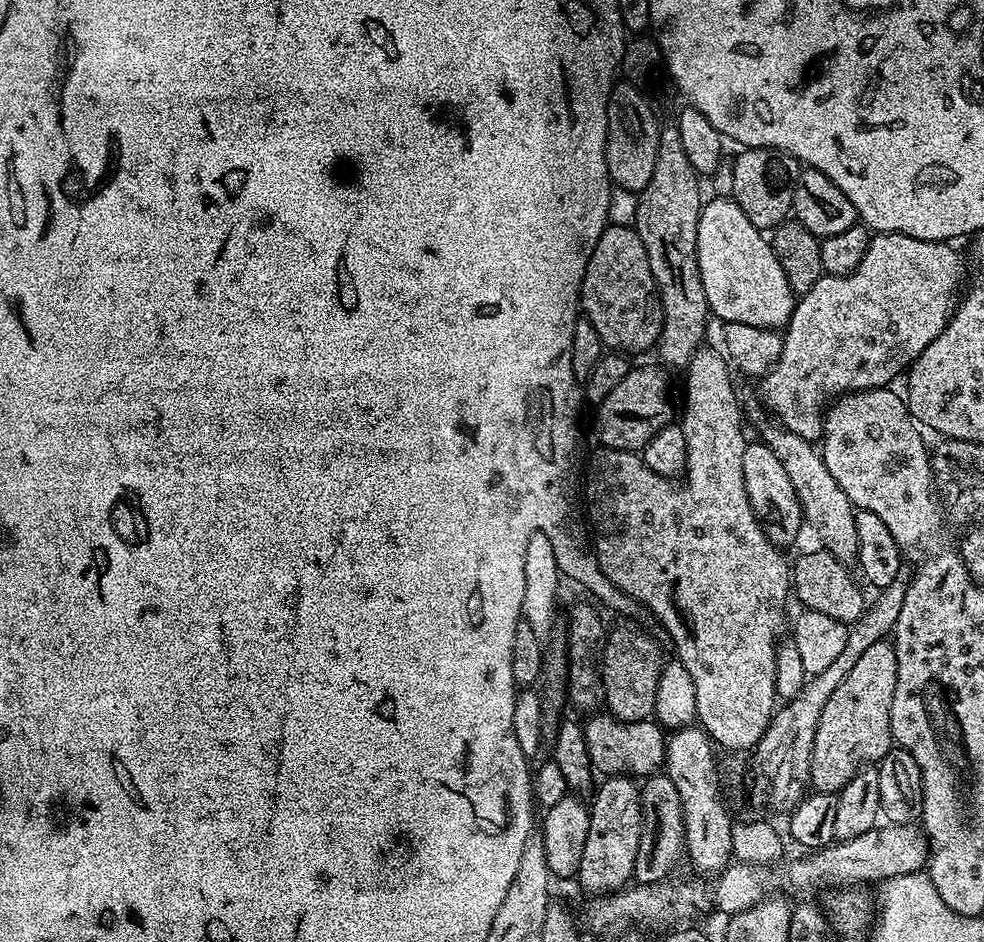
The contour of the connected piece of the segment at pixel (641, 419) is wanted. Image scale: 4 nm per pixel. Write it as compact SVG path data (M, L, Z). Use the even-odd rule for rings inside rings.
M633 367L610 390L605 400L599 401L600 417L596 420L596 432L600 435L599 443L605 448L640 450L649 438L669 423L672 404L668 401L668 380L656 368Z

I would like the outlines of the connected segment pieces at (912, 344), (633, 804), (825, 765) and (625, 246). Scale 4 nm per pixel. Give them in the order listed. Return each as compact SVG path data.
M877 232L869 239L866 254L854 271L844 276L820 276L818 282L814 282L814 286L797 299L796 310L783 333L780 361L777 364L775 361L759 381L767 411L794 434L823 437L820 380L824 380L824 372L852 372L852 364L848 364L848 352L844 352L844 348L864 348L864 356L872 356L872 372L880 372L880 380L891 385L895 376L900 371L901 375L906 366L911 365L913 359L930 346L930 342L934 342L934 338L947 326L958 303L965 283L964 260L952 247L948 242L919 240L897 232Z
M612 774L605 780L608 781L600 789L595 789L596 797L590 800L590 834L586 836L586 850L582 850L578 873L581 886L595 894L611 894L633 879L644 825L641 785L628 774Z
M883 639L863 651L858 662L839 683L822 709L814 735L810 784L815 791L839 793L844 783L860 771L865 762L883 760L893 747L890 706L897 678L896 649Z
M612 224L604 229L586 266L586 274L580 287L580 308L586 319L594 326L596 333L600 335L601 345L609 349L623 350L625 353L632 354L635 348L651 349L655 345L664 315L660 305L660 293L656 291L650 262L646 258L646 246L642 246L642 238L635 227Z

